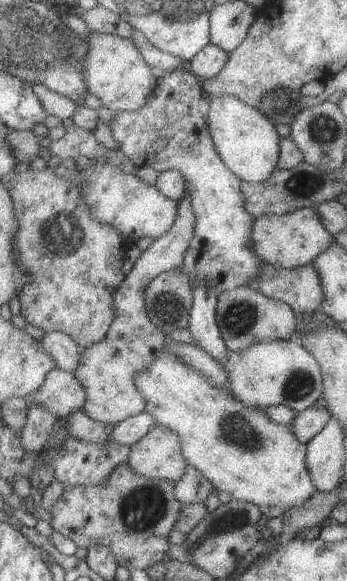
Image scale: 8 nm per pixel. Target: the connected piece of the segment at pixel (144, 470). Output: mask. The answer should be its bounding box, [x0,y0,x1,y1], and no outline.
[127,424,188,483]

